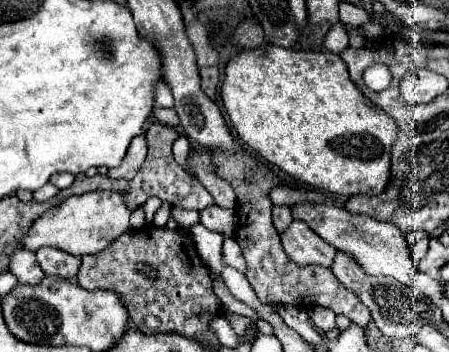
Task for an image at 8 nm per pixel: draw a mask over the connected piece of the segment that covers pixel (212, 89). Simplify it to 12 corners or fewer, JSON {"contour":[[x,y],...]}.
{"contour":[[201,67],[201,87],[215,101],[217,67]]}

